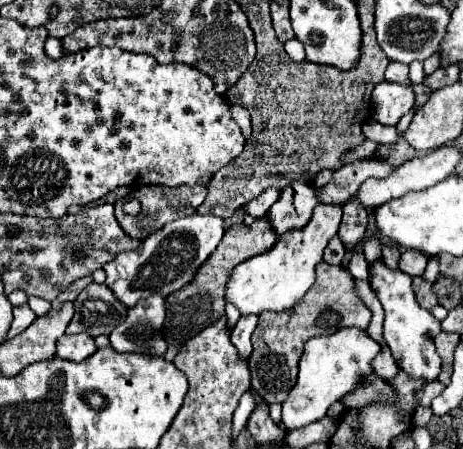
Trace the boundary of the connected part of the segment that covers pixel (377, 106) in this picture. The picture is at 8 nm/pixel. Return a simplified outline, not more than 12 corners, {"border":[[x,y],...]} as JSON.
{"border":[[381,82],[371,96],[373,118],[397,126],[415,102],[411,86]]}

